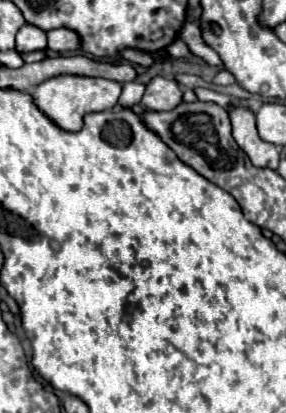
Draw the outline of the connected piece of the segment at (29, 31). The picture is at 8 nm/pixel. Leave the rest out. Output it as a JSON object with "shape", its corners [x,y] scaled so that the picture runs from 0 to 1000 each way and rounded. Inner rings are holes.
{"shape":[[[87,58],[66,77],[59,77],[59,126],[108,126],[108,121],[157,121],[164,116],[164,77],[115,63],[115,58]]]}

